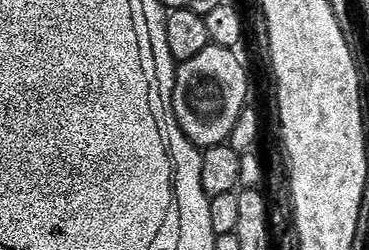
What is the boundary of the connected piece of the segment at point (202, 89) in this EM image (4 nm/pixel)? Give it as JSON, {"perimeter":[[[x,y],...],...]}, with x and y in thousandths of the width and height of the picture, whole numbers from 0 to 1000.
{"perimeter":[[[566,172],[558,204],[526,220],[526,236],[485,248],[477,280],[466,440],[488,520],[545,600],[610,576],[629,544],[634,492],[645,492],[645,460],[675,416],[672,292],[640,220],[626,196]]]}

